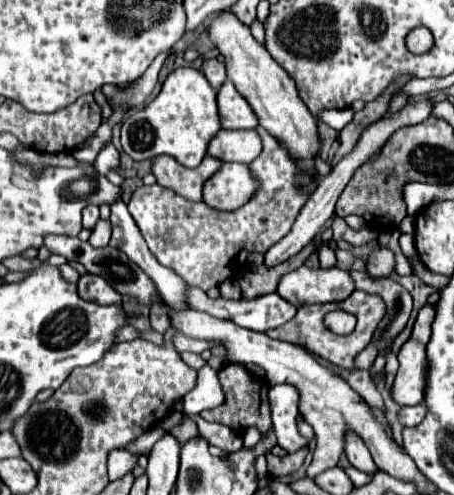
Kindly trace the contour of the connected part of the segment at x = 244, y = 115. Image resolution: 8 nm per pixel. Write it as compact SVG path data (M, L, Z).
M226 80L218 92L218 110L222 128L226 130L250 130L258 126L258 116L254 116L246 98L234 90L230 80Z

